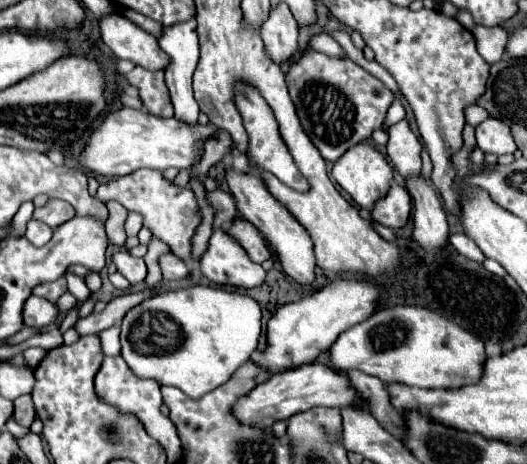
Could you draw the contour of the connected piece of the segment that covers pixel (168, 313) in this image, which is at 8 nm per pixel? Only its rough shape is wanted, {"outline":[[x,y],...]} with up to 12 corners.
{"outline":[[211,286],[121,322],[137,376],[203,398],[251,358],[261,308]]}

